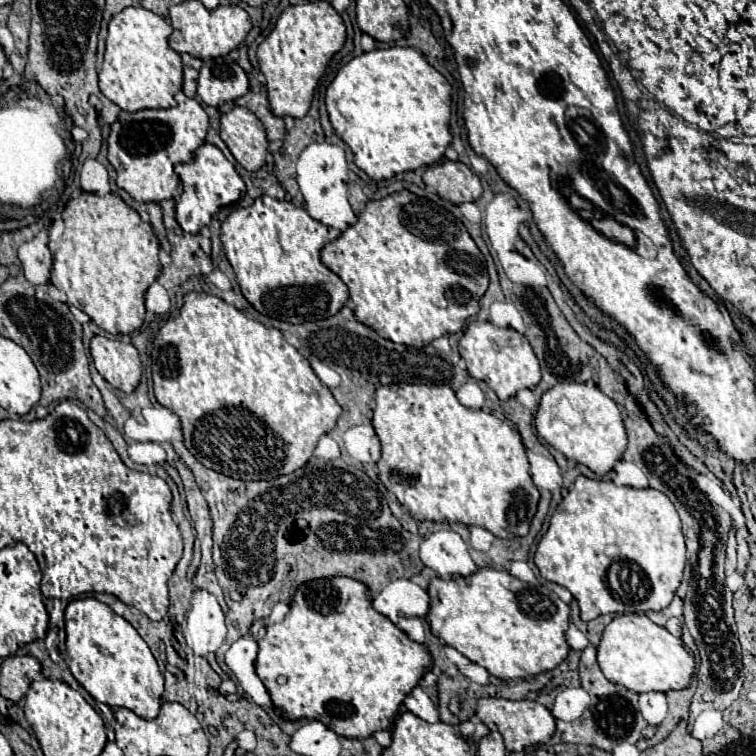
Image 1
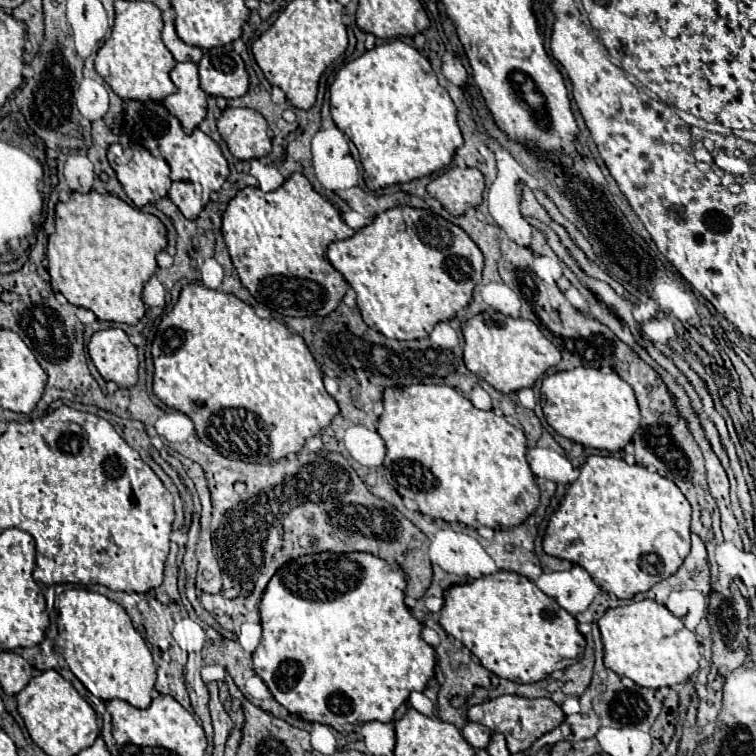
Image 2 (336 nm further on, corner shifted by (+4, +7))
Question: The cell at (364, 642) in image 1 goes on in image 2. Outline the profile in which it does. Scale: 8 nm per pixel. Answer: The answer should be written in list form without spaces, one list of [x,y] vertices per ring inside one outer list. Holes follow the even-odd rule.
[[[322,552],[322,554],[310,554],[310,556],[300,556],[296,560],[290,560],[272,576],[272,580],[268,582],[268,588],[262,596],[262,602],[260,602],[262,640],[252,654],[254,672],[266,682],[266,686],[272,692],[272,696],[276,698],[276,702],[282,704],[292,716],[298,716],[302,720],[328,724],[338,732],[342,732],[342,730],[356,732],[356,730],[360,730],[362,724],[366,724],[370,720],[392,722],[394,712],[398,710],[398,706],[402,706],[408,700],[410,692],[414,692],[414,690],[422,692],[426,688],[426,682],[430,678],[434,678],[434,666],[436,666],[434,648],[428,646],[420,636],[422,622],[418,622],[412,616],[410,608],[404,604],[404,588],[406,588],[406,576],[396,562],[386,562],[382,558],[376,558],[376,556],[364,554],[364,552],[350,552],[350,554]]]

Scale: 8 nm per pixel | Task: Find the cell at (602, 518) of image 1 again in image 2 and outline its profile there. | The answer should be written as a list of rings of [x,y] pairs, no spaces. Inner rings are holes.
[[[588,456],[580,468],[580,476],[568,488],[564,502],[548,522],[544,552],[584,568],[600,590],[626,600],[670,578],[682,566],[690,552],[690,504],[672,480],[656,472],[636,464],[628,466],[622,458],[614,456]]]

